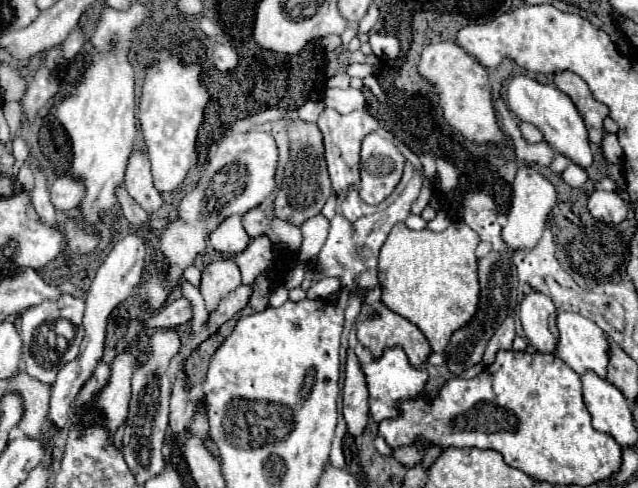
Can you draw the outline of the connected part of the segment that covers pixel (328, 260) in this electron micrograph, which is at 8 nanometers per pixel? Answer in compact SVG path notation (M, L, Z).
M416 171L412 181L408 183L408 187L404 189L404 193L384 211L360 217L356 221L348 221L346 217L342 217L340 213L334 215L334 219L330 221L330 235L322 247L322 251L316 257L316 277L340 277L342 279L342 287L348 287L350 293L354 293L356 289L370 289L378 285L378 253L380 247L384 245L390 229L396 223L406 221L406 217L410 215L410 207L412 203L418 199L422 189L422 173Z

